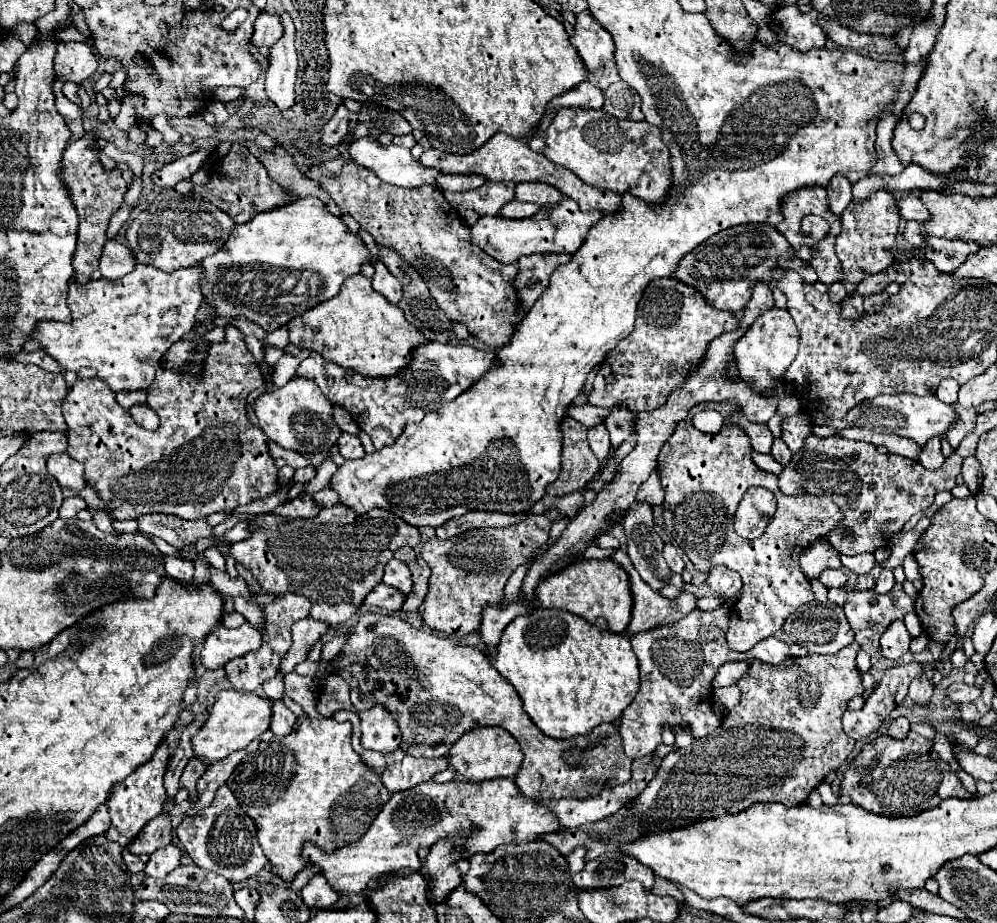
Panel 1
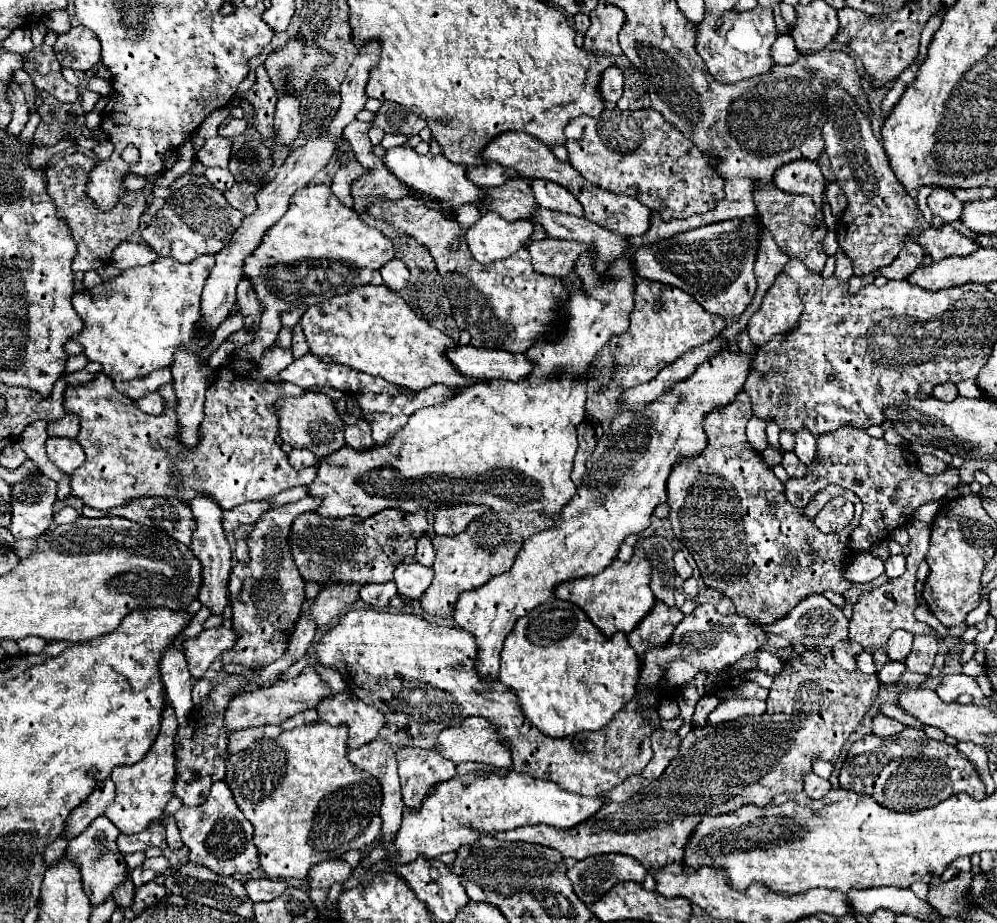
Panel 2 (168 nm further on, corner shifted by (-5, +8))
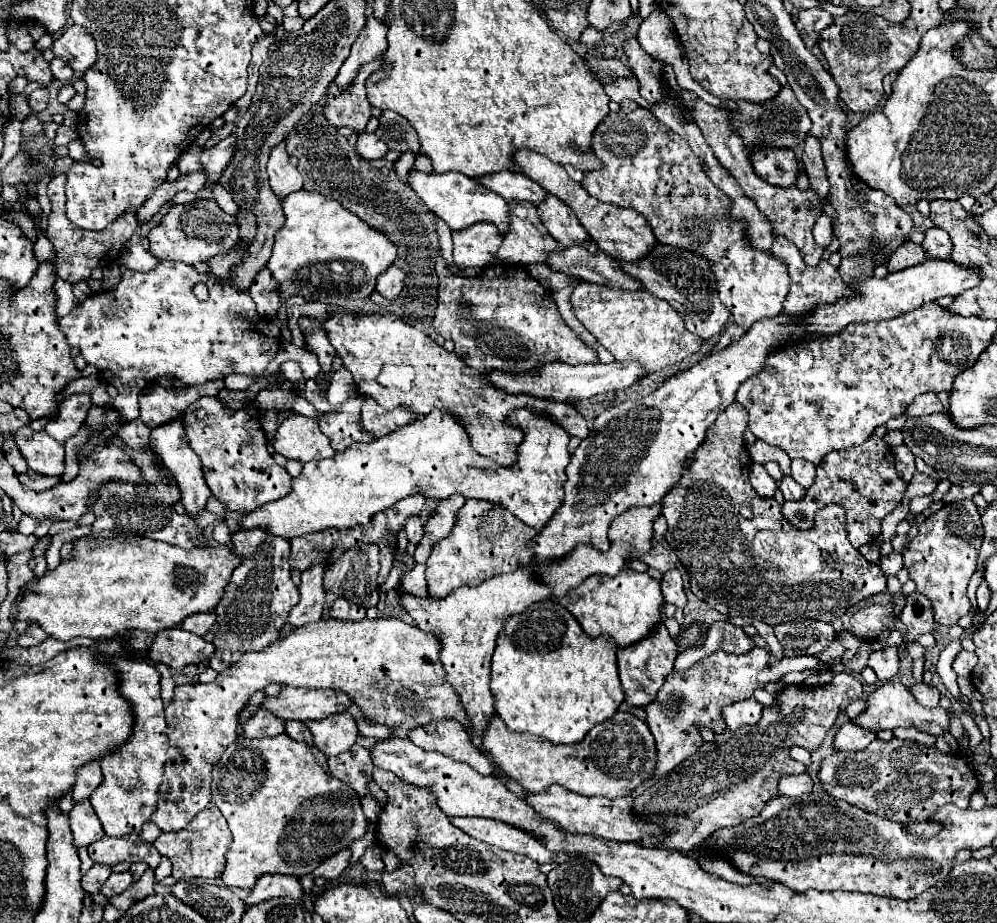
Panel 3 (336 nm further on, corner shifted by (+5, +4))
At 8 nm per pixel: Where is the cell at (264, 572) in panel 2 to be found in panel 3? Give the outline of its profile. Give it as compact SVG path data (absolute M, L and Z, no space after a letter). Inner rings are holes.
M236 531L232 537L232 553L240 555L242 565L234 569L230 583L224 589L218 613L218 631L214 633L216 651L210 655L210 667L218 673L234 665L248 651L262 651L274 643L286 623L288 611L300 601L298 587L290 579L290 543L266 531Z

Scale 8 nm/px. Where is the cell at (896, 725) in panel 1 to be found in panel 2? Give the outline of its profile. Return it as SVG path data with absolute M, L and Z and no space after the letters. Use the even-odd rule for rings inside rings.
M876 713L874 719L872 719L872 735L876 737L890 737L890 735L896 735L898 731L902 731L906 725L898 723L896 719L890 719L882 713Z

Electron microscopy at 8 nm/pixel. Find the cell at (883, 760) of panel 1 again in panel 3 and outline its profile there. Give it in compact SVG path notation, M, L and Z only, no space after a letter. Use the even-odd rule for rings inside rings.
M894 737L890 741L876 739L870 747L856 753L838 751L826 757L818 779L822 781L824 791L832 797L844 799L850 805L862 807L890 821L900 821L910 834L928 839L941 829L938 823L929 820L934 811L944 803L968 809L970 795L978 791L974 771L964 767L968 767L968 763L962 761L960 755L944 755L938 749L926 749L916 741Z

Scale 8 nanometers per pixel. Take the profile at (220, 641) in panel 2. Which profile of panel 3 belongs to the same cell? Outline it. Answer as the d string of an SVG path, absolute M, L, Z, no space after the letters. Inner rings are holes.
M184 629L160 631L150 647L150 657L170 665L174 671L182 671L186 665L200 665L214 651L214 643L200 635L192 635Z

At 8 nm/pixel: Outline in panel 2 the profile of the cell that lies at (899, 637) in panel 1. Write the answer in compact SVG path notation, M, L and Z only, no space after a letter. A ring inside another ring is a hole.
M894 631L894 635L886 643L886 653L892 661L904 661L910 653L910 643L914 635L908 631Z

